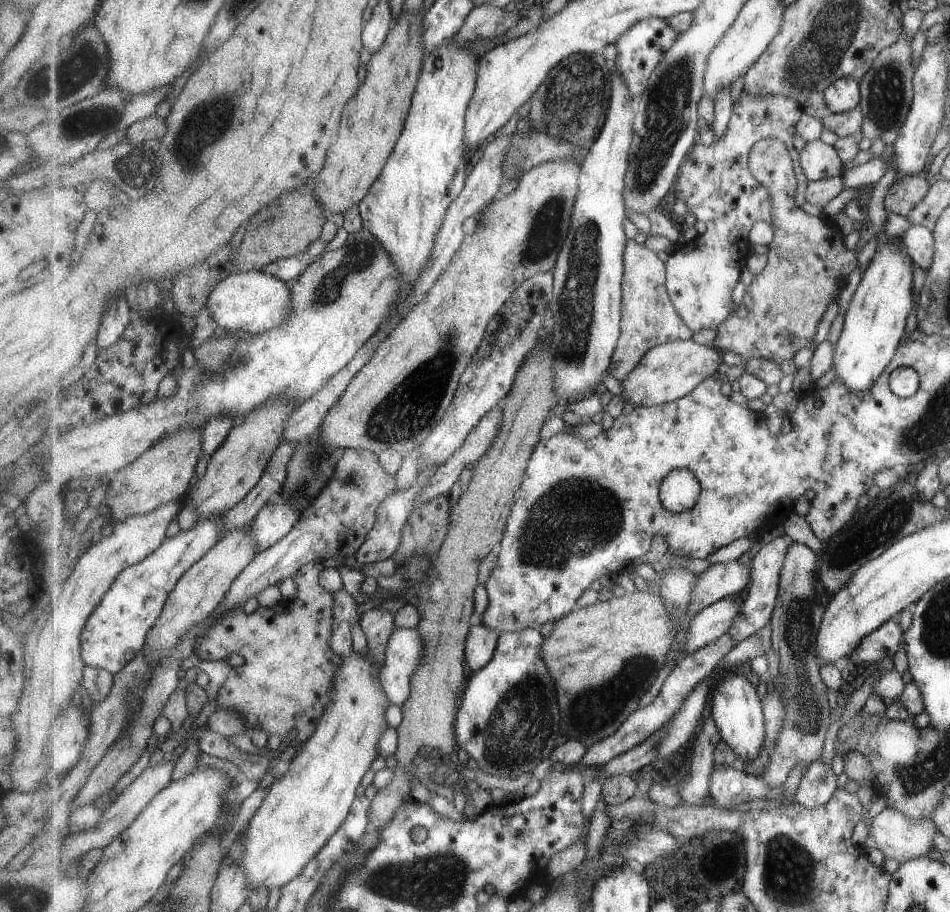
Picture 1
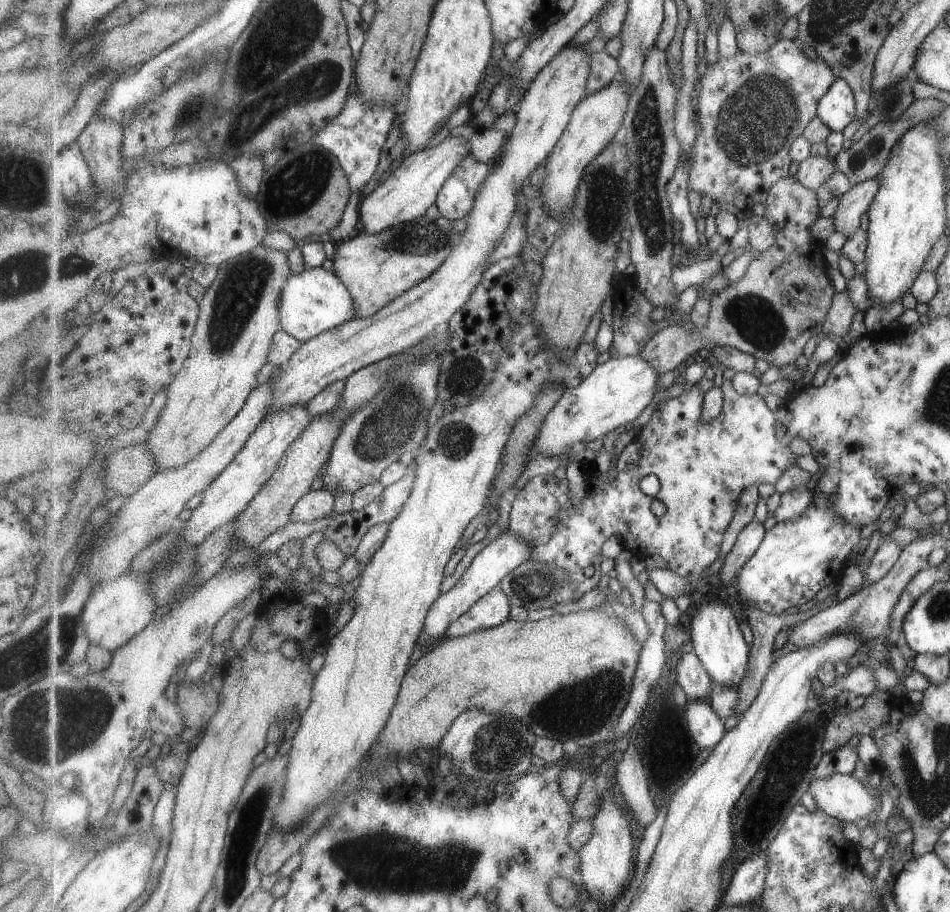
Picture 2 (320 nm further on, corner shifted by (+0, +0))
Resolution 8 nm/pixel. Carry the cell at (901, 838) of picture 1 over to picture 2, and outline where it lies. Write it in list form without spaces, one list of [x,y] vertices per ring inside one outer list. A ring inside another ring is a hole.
[[[849,774],[814,779],[809,792],[821,810],[845,823],[859,818],[867,820],[882,803],[882,790],[869,792]]]

